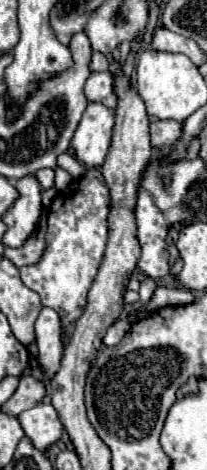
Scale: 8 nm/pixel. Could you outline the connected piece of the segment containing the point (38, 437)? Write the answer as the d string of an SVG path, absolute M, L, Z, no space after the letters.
M39 404L17 416L25 436L37 450L45 450L63 436L63 424L51 404Z

